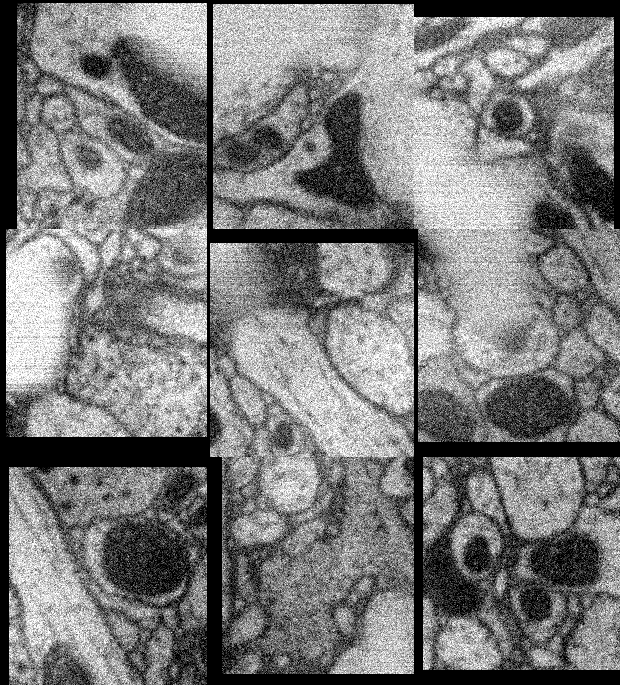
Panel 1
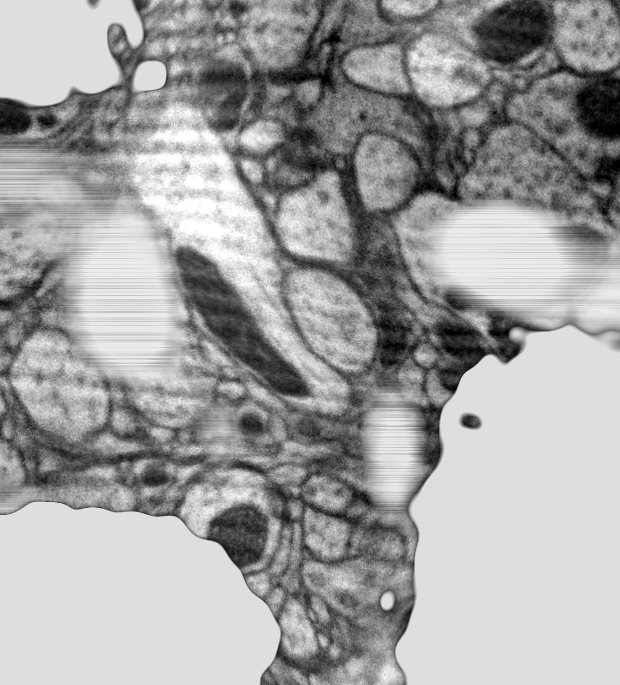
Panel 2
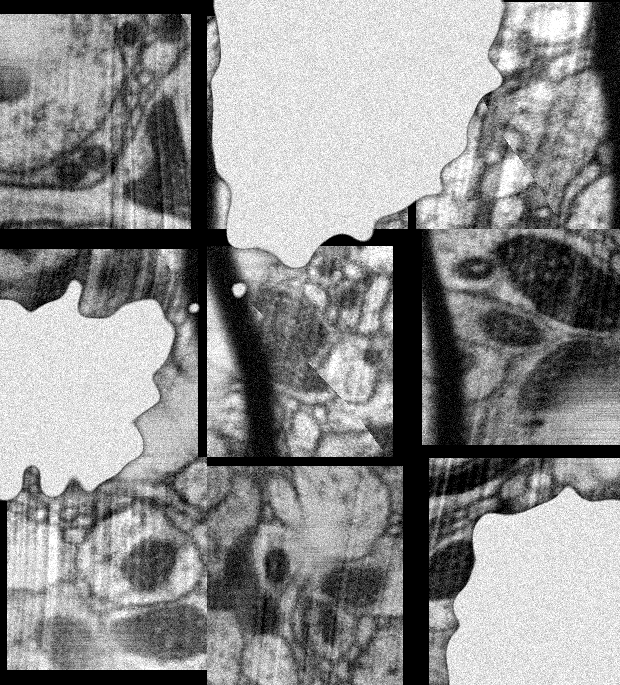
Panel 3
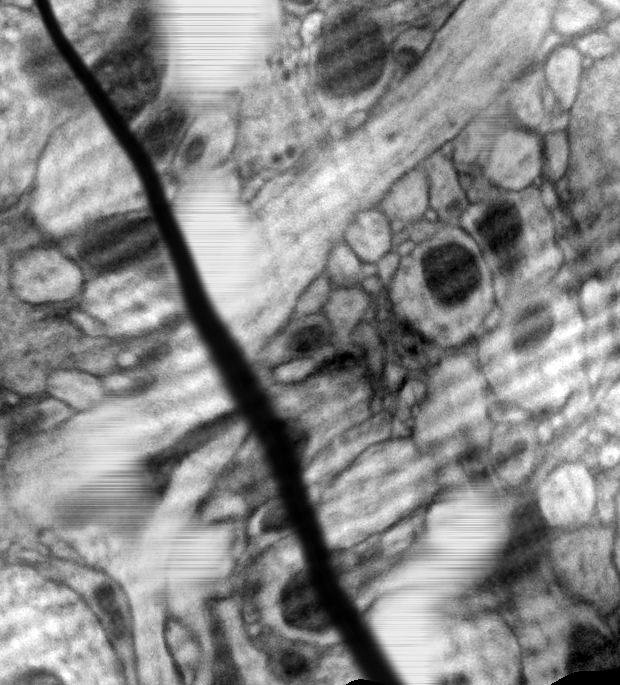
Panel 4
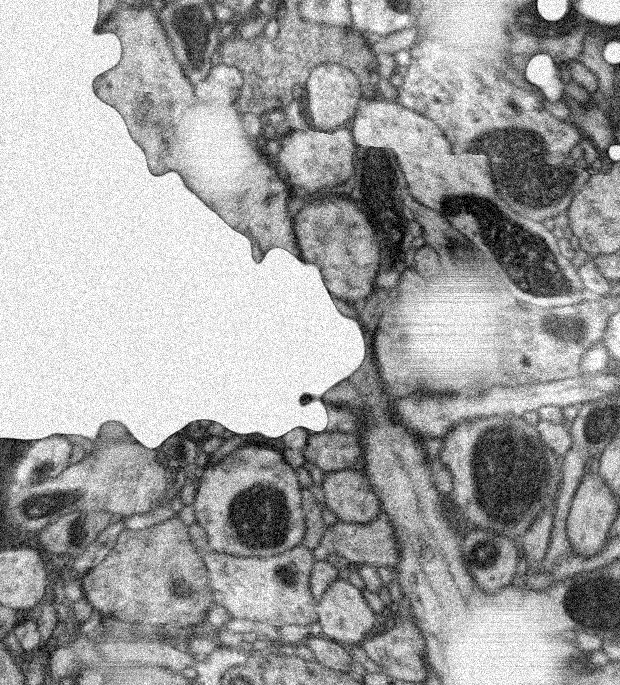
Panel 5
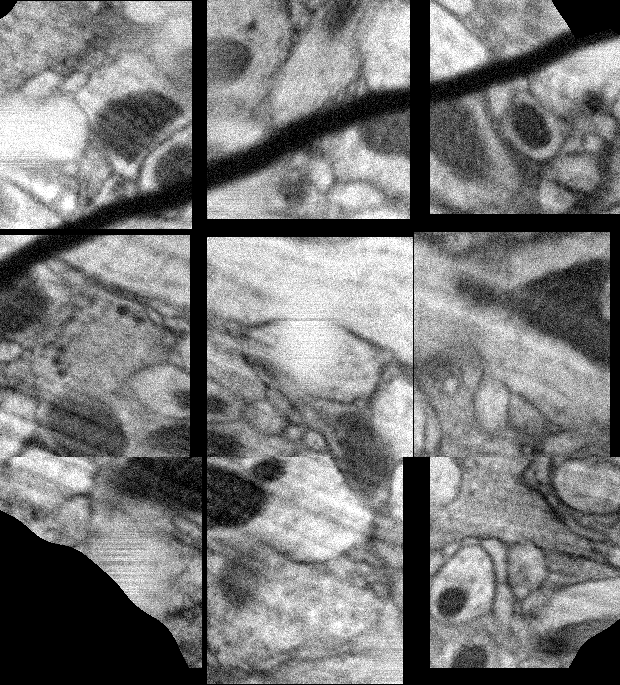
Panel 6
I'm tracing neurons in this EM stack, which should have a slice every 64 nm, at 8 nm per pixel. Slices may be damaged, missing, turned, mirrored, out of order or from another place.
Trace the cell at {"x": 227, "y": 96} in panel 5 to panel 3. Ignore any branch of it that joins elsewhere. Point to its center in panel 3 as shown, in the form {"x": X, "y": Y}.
{"x": 510, "y": 177}

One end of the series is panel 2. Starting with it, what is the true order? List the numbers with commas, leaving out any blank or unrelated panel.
2, 5, 4, 6, 3, 1

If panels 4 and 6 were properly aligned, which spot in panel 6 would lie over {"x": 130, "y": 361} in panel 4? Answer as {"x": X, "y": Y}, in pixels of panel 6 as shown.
{"x": 449, "y": 384}

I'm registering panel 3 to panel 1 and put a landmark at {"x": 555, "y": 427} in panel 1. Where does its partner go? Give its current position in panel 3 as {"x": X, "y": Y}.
{"x": 198, "y": 656}

